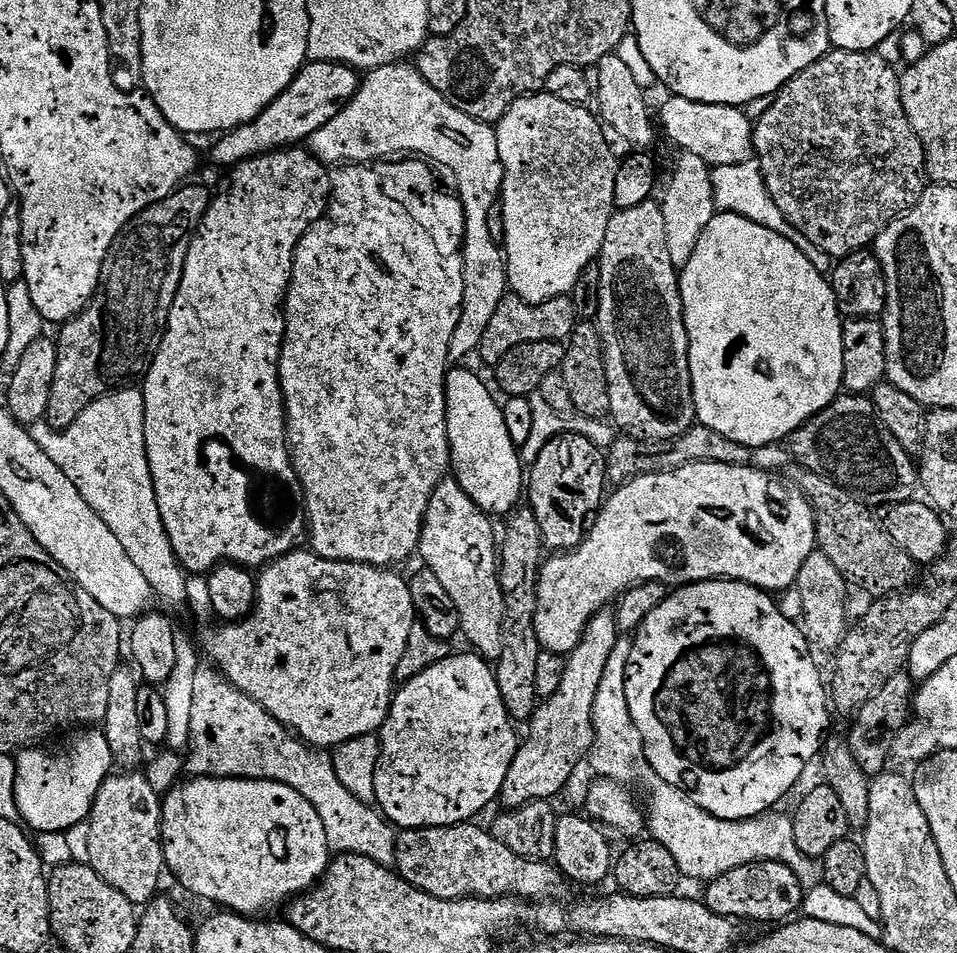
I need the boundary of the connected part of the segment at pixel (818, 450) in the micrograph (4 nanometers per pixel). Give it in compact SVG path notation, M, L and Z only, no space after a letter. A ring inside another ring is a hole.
M841 394L817 416L793 432L792 456L803 471L833 480L869 506L901 504L918 492L918 468L913 457L886 430L871 399L864 394ZM917 488L917 492L916 492Z

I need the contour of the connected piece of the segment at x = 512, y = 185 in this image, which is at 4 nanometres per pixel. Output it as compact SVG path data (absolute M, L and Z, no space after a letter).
M541 90L516 100L495 125L498 154L504 167L502 248L506 253L508 282L511 291L528 304L539 306L555 296L569 295L580 275L587 270L588 263L599 257L606 238L606 226L610 226L615 209L614 182L618 157L608 145L609 137L601 121L593 113L592 117L588 110L584 106L562 102Z

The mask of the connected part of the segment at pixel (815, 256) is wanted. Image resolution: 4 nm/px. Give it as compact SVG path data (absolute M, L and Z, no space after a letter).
M753 158L734 166L713 167L712 185L714 186L716 207L719 211L733 212L742 218L750 218L750 222L758 222L758 226L766 226L770 230L782 234L782 238L794 242L794 246L798 246L798 250L802 250L802 254L806 254L806 258L810 258L814 270L825 274L831 273L834 258L830 254L818 250L818 246L814 246L814 242L810 242L810 238L806 238L801 232L794 230L794 226L790 226L790 222L782 214L782 210L778 210L778 206L774 206L774 198L770 198L770 194L766 190L764 175L760 173L759 160Z

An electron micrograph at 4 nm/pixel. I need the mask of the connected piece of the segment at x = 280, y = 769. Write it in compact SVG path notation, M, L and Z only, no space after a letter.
M201 666L198 670L198 675L194 677L194 703L192 713L190 714L190 742L186 749L186 772L192 778L207 778L209 780L269 780L270 782L278 782L282 786L290 786L290 790L298 790L298 794L302 794L302 798L306 798L306 802L310 802L310 806L314 806L314 810L318 810L318 818L322 818L322 830L326 830L326 842L333 853L358 854L385 866L392 866L396 863L397 829L373 805L354 798L354 794L350 794L350 790L346 790L346 786L342 786L342 782L338 782L338 776L334 774L331 759L327 755L313 750L299 736L289 732L267 710L262 706L258 706L258 702L254 702L254 698L242 694L242 690L238 690L233 686L222 675L220 669L215 666Z

